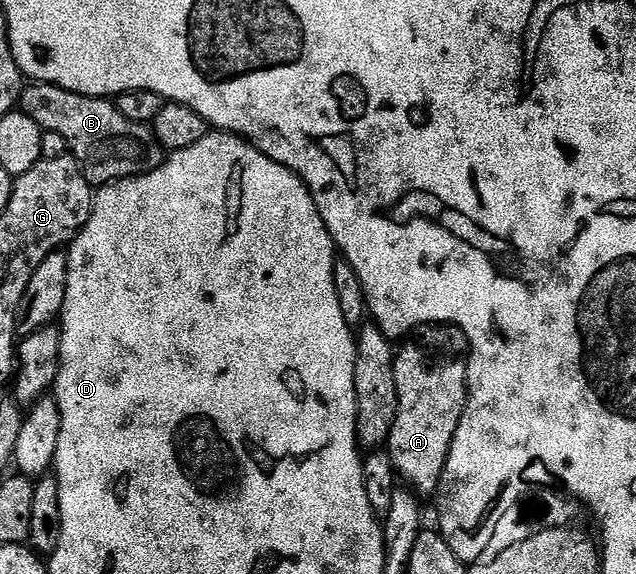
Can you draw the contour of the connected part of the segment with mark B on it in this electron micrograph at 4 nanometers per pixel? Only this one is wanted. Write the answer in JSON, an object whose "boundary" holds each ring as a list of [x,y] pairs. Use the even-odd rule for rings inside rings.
{"boundary":[[[34,81],[23,86],[20,109],[28,117],[32,117],[32,121],[36,121],[36,125],[40,125],[43,131],[60,133],[60,137],[64,137],[69,154],[73,155],[76,162],[82,166],[84,177],[91,185],[105,185],[115,183],[117,179],[143,175],[164,162],[164,149],[154,135],[153,126],[128,121],[128,117],[124,117],[124,113],[120,113],[117,102],[111,101],[109,98],[72,93],[68,89],[51,83]]]}

